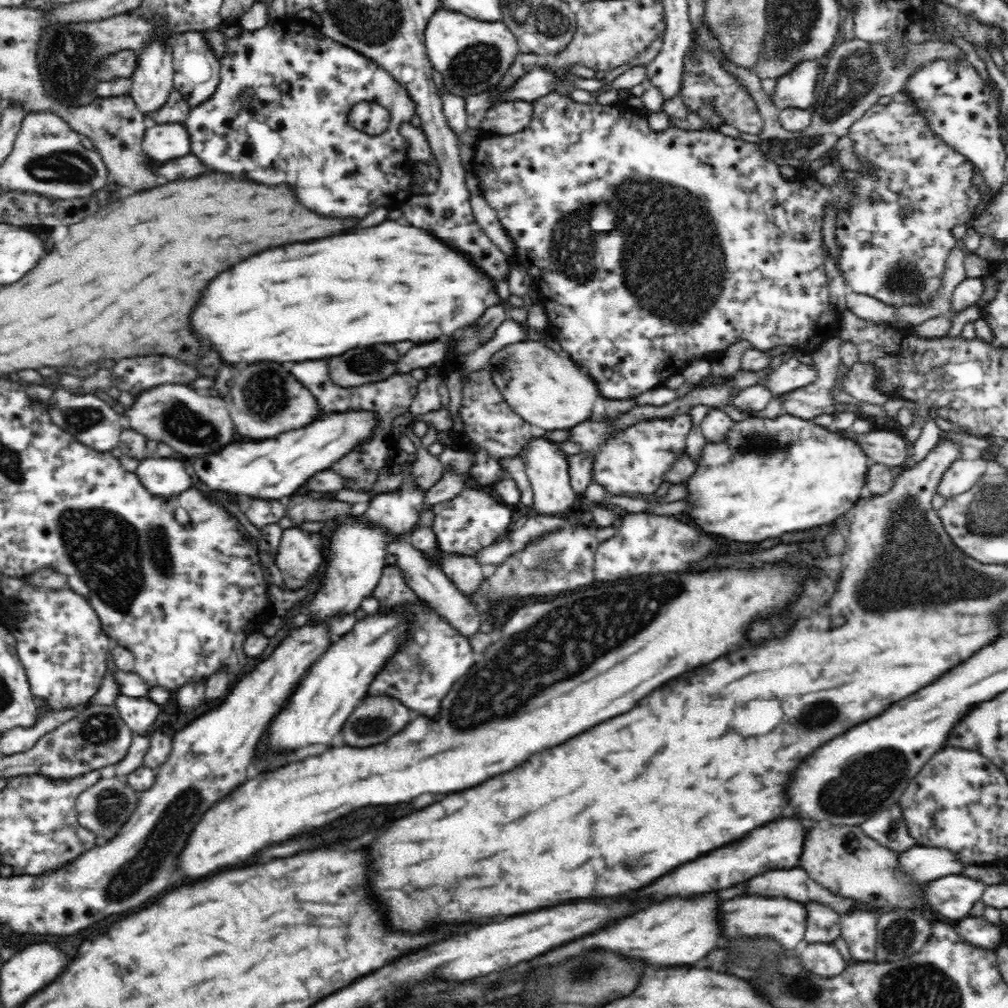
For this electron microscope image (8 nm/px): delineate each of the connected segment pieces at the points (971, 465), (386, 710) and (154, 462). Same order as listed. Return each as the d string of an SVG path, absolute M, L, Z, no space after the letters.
M980 457L973 460L958 458L946 470L937 486L938 494L952 498L956 494L968 492L987 471L988 460Z
M366 694L348 717L338 740L358 748L386 742L412 720L410 712L396 697L384 694L372 697Z
M170 458L142 459L135 473L154 496L171 497L192 487L192 478L184 470L184 464Z

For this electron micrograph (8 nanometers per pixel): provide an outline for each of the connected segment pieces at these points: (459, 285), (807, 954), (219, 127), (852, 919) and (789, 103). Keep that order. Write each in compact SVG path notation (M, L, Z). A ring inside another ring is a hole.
M386 220L372 228L358 228L356 234L330 236L330 238L320 238L320 240L306 242L306 244L290 244L290 246L260 252L260 254L252 256L250 260L236 264L234 268L230 268L228 274L220 274L218 278L214 278L210 282L210 286L204 292L202 302L198 304L198 308L192 314L192 328L198 334L198 338L202 340L202 344L208 344L214 350L218 350L226 362L254 364L254 362L262 362L262 360L272 360L272 362L282 364L282 362L330 358L330 356L344 354L352 348L364 348L364 346L384 344L384 342L386 344L404 342L404 340L432 342L442 336L452 336L456 330L460 330L464 326L472 326L490 306L498 304L498 300L500 297L497 293L496 281L492 280L486 272L476 270L476 266L472 266L472 262L464 262L464 258L460 258L460 254L456 254L456 250L452 250L450 246L446 246L444 242L440 242L438 238L434 238L432 234L428 234L424 230L416 230L414 226L402 226L394 220Z
M809 944L797 958L808 973L814 973L820 977L839 975L846 968L846 961L836 947L830 944Z
M266 26L262 30L244 31L241 37L231 38L227 42L227 52L224 55L222 62L220 62L220 84L212 98L207 102L199 104L191 108L189 116L184 123L186 131L190 137L191 154L196 155L204 164L208 164L210 168L224 172L224 174L236 174L248 180L256 180L260 184L290 184L298 196L298 200L310 208L316 214L322 216L336 216L336 218L364 218L366 214L374 212L376 208L382 206L390 206L390 204L398 204L402 196L408 193L409 188L406 184L406 179L403 176L405 169L408 169L410 158L406 148L404 148L404 139L399 134L400 128L404 122L410 123L413 116L416 115L415 104L410 99L408 92L392 77L388 71L384 71L382 67L376 65L372 59L364 57L360 52L344 46L331 38L314 38L314 36L304 36L304 34L284 34L282 26ZM282 82L289 82L292 90L290 94L282 94L280 92L280 84ZM250 89L254 91L254 100L250 103L242 103L238 100L238 94L242 94L244 90ZM360 105L375 105L384 107L390 113L391 122L387 127L387 131L380 136L368 136L362 134L360 131L354 130L349 126L348 112L352 106Z
M862 906L839 918L841 937L846 941L853 962L875 960L878 915L881 912Z
M802 62L794 72L778 77L774 93L769 96L770 101L778 109L778 112L786 107L798 107L807 109L812 106L816 80L820 74L819 62Z

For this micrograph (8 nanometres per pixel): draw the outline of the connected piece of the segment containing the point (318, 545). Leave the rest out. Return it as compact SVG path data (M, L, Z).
M300 526L284 529L275 562L282 574L283 588L308 588L311 578L320 575L324 564L322 537Z

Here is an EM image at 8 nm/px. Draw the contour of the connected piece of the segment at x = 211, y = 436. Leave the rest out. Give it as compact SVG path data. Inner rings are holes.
M160 385L140 393L134 405L125 410L126 427L147 436L149 440L165 442L173 450L194 456L194 454L214 454L216 448L222 450L232 438L239 436L231 414L228 414L227 401L209 394L198 394L191 386Z

